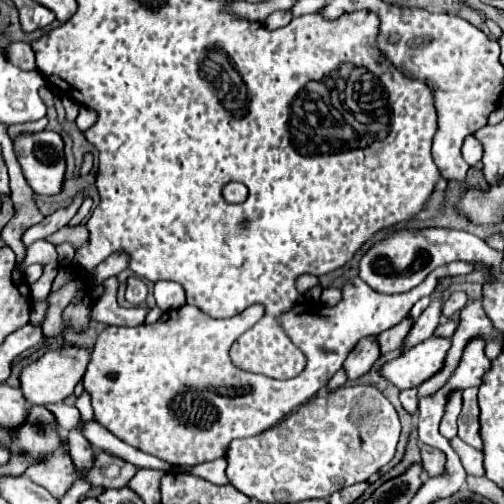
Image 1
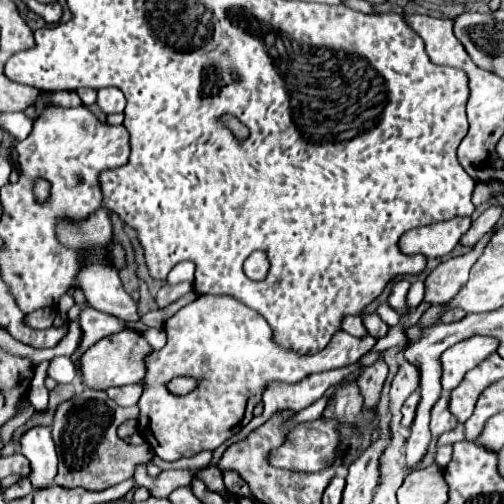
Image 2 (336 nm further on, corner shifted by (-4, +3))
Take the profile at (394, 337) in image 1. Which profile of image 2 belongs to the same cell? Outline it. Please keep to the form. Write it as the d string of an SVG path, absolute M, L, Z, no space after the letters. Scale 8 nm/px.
M377 360L373 366L365 368L359 378L359 392L365 400L365 408L373 410L379 404L379 394L383 390L383 382L387 378L387 364L383 360Z

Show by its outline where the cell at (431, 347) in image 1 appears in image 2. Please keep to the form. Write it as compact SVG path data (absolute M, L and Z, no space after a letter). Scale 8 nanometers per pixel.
M473 336L473 338L467 338L465 342L459 342L457 346L451 346L441 358L443 360L443 378L441 378L443 390L451 392L453 388L457 388L463 376L471 368L481 364L487 356L497 352L497 348L499 348L499 340L491 336Z

